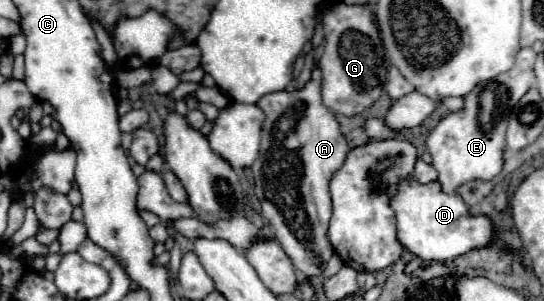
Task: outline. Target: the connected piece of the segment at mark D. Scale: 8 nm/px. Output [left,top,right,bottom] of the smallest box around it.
[393,179,495,261]

